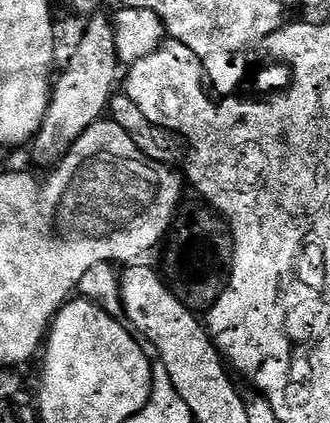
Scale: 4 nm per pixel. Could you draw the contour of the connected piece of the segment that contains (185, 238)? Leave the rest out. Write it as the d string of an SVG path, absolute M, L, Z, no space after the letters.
M202 207L192 212L184 211L174 221L162 249L168 285L183 305L196 314L206 313L215 305L217 298L221 298L231 280L231 264L235 260L235 237L231 235L230 227L218 212Z

